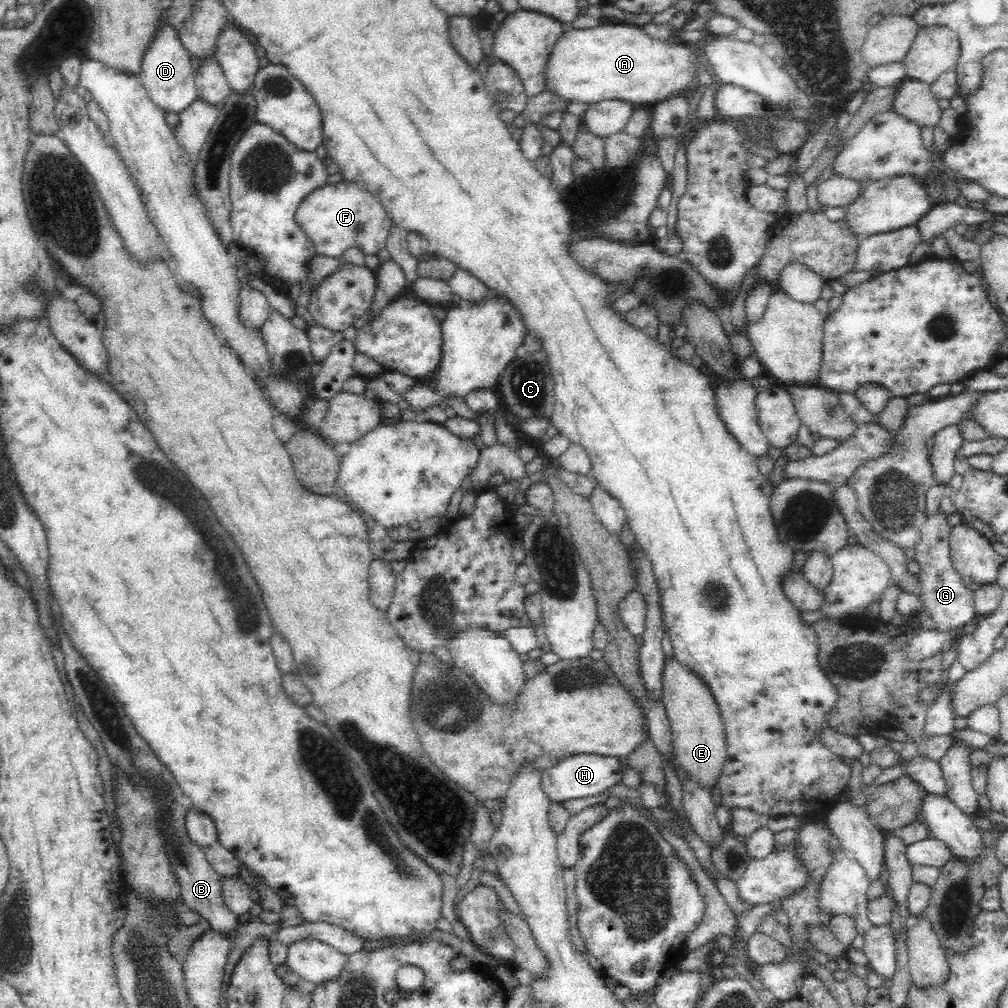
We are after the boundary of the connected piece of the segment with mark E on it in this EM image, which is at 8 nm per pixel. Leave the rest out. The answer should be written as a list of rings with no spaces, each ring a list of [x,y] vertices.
[[[673,654],[664,658],[664,668],[662,668],[662,688],[664,710],[670,719],[673,756],[675,756],[675,766],[677,770],[683,770],[690,778],[711,789],[718,782],[718,776],[722,772],[724,760],[726,760],[726,733],[718,703],[708,688],[708,685],[689,666],[684,666]]]

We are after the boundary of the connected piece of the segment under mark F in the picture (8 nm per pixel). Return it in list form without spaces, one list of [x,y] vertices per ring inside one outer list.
[[[344,180],[335,184],[326,184],[310,192],[300,203],[295,219],[312,241],[317,254],[331,257],[342,257],[342,254],[352,247],[357,247],[365,256],[376,255],[385,248],[393,225],[393,220],[385,211],[380,198],[368,192],[368,189],[360,187],[357,182]]]

